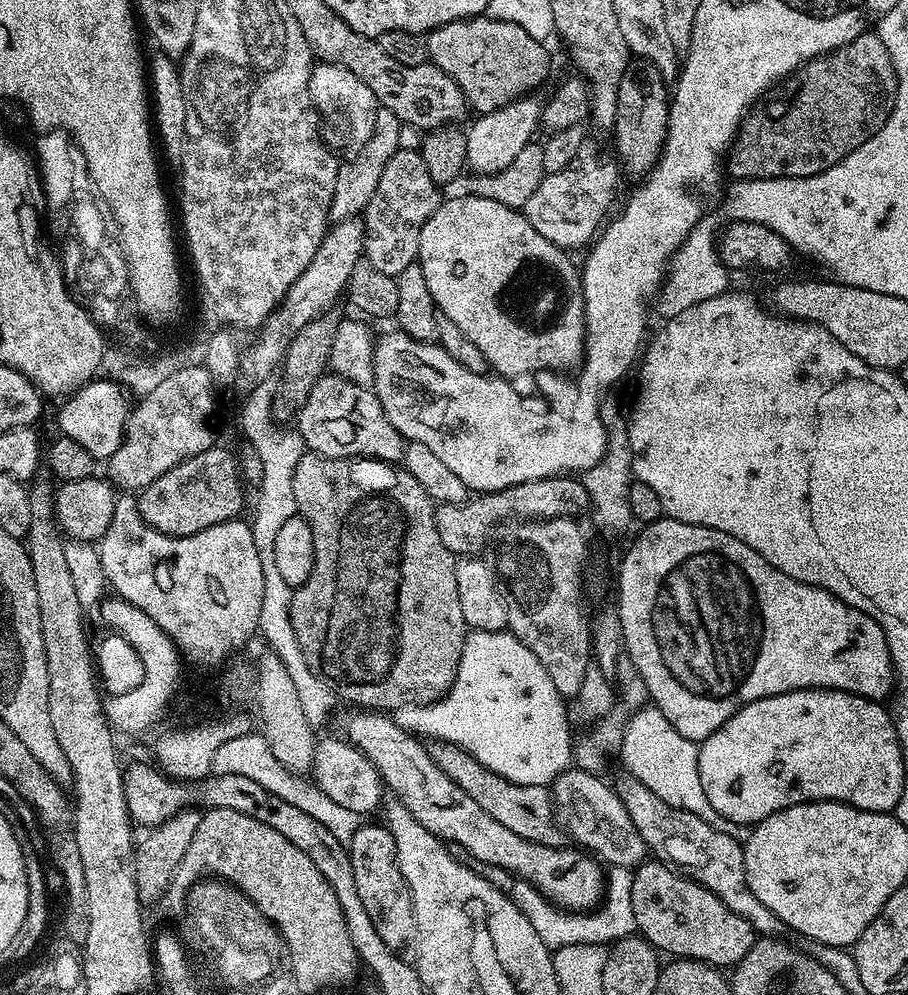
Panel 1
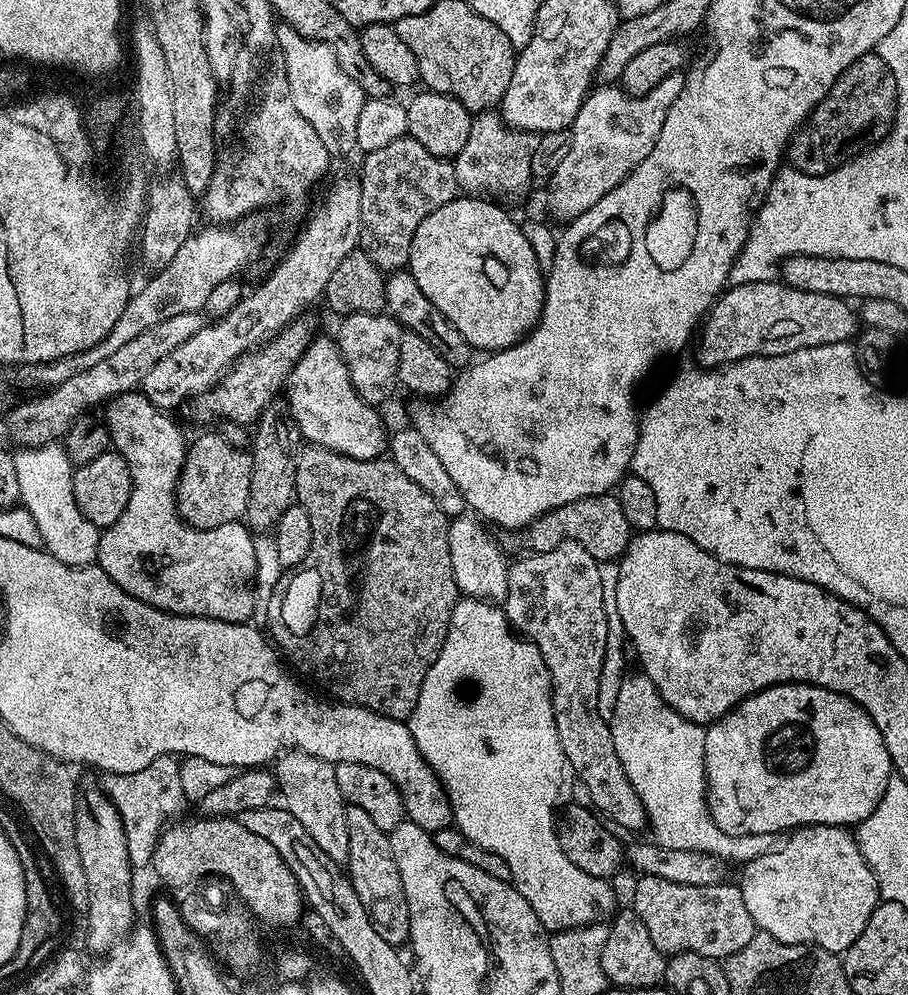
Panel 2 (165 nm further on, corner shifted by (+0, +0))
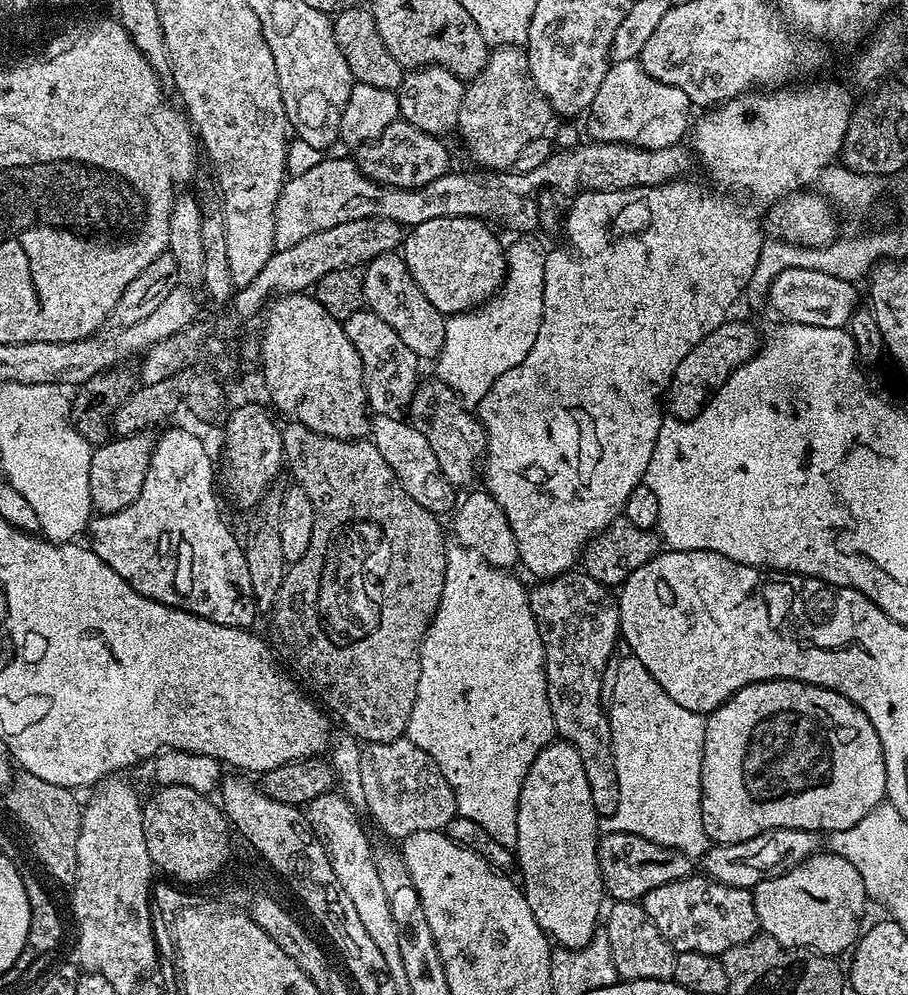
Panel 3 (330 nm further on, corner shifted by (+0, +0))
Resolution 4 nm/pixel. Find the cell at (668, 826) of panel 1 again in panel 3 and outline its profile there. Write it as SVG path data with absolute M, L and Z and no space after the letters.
M573 570L570 572L564 572L560 576L553 576L551 578L544 578L539 581L540 584L535 589L534 587L529 591L528 601L530 602L530 610L534 614L534 618L536 619L536 625L538 626L538 630L540 631L540 637L542 638L542 642L544 643L544 669L546 670L546 678L548 679L548 697L550 698L550 710L554 714L554 722L556 723L556 736L559 739L565 740L568 744L572 744L574 746L574 750L578 750L578 754L582 757L582 766L586 766L586 778L590 782L590 798L594 798L594 810L596 811L597 817L607 818L614 814L614 810L618 810L618 774L614 770L614 754L612 753L612 735L610 734L610 722L608 721L608 714L605 708L605 705L601 703L600 700L600 691L602 690L602 680L603 674L606 673L607 664L610 663L612 659L614 659L614 651L616 648L616 640L618 644L618 637L620 636L620 605L618 603L617 597L615 595L612 596L607 587L605 585L599 584L594 578L590 578L585 574L582 570Z

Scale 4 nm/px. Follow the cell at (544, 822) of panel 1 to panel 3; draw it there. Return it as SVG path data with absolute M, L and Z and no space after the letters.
M605 831L600 837L598 866L604 882L604 891L613 901L643 901L650 890L666 886L666 882L684 880L693 875L693 857L682 854L670 846L658 846L638 834Z

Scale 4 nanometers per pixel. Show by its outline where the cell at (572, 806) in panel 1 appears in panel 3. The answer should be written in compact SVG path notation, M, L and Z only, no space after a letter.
M797 828L766 830L746 842L712 844L702 857L702 872L708 879L716 880L719 884L752 890L763 880L782 876L802 861L809 860L811 856L816 855L821 844L821 837L815 832Z

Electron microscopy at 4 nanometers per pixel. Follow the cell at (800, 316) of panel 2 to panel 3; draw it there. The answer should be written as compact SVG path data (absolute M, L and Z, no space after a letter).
M735 318L720 324L705 340L698 342L698 346L694 346L694 350L690 350L690 354L686 354L682 362L678 362L678 370L672 375L666 393L667 411L669 408L672 411L669 413L681 422L693 420L720 389L722 378L729 376L739 364L744 364L755 356L757 351L756 332L750 325Z

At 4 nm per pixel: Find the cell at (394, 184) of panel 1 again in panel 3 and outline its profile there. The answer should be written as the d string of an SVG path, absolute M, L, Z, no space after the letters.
M398 119L378 139L359 145L355 149L354 159L362 174L379 184L392 185L394 188L421 188L426 182L444 176L450 171L448 148L445 141L438 136L431 136L418 126Z

